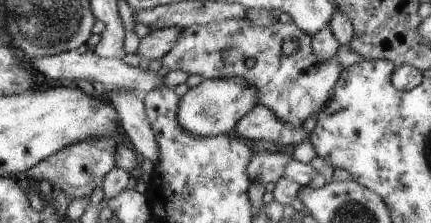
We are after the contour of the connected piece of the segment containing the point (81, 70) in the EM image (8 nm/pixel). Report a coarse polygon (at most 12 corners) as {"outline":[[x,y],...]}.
{"outline":[[77,50],[26,58],[35,73],[144,95],[162,79],[118,58]]}

